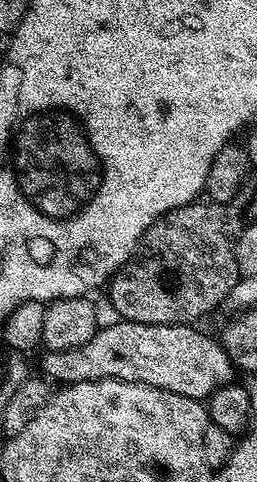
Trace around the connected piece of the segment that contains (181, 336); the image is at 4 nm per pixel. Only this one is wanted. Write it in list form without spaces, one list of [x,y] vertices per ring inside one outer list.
[[[114,320],[111,326],[103,325],[92,340],[80,344],[80,348],[46,350],[38,362],[40,374],[51,384],[71,386],[77,382],[115,378],[206,400],[221,386],[235,381],[236,365],[221,341],[194,329],[198,328],[190,324],[173,326]]]

